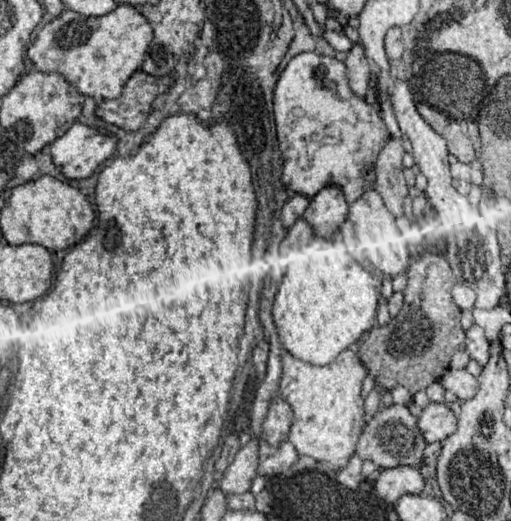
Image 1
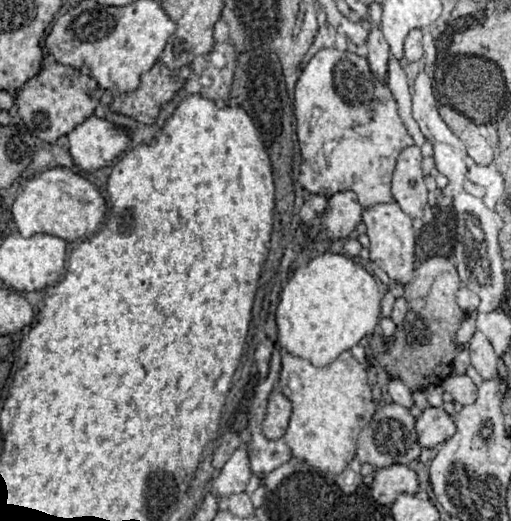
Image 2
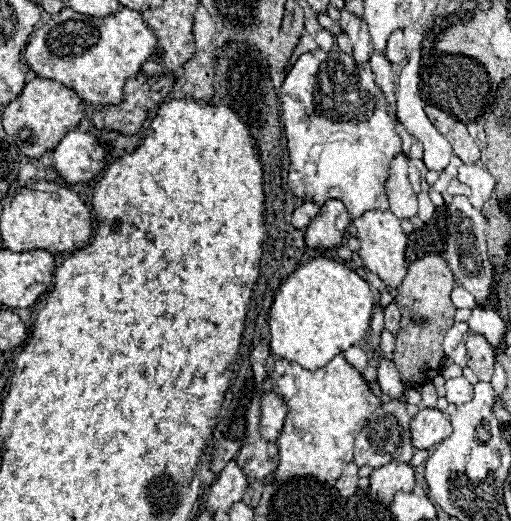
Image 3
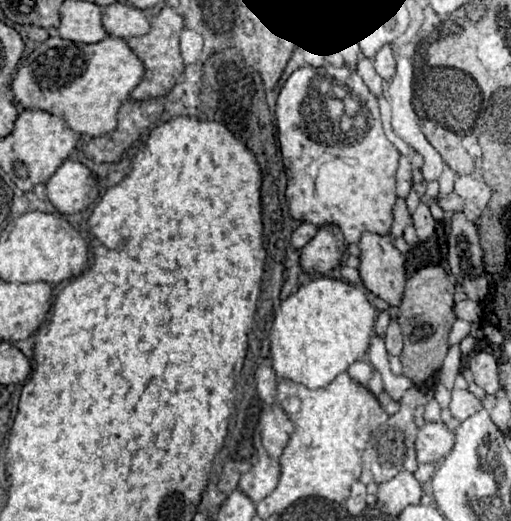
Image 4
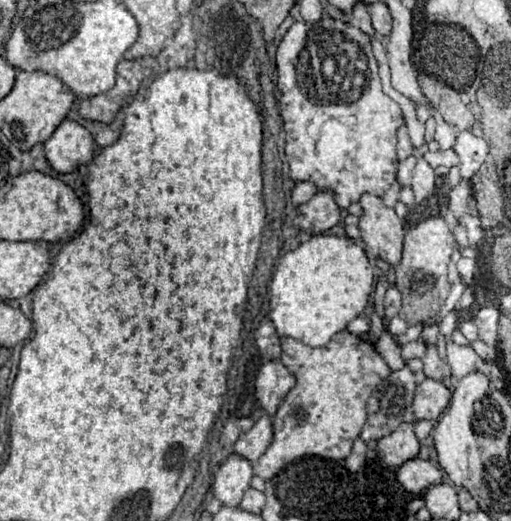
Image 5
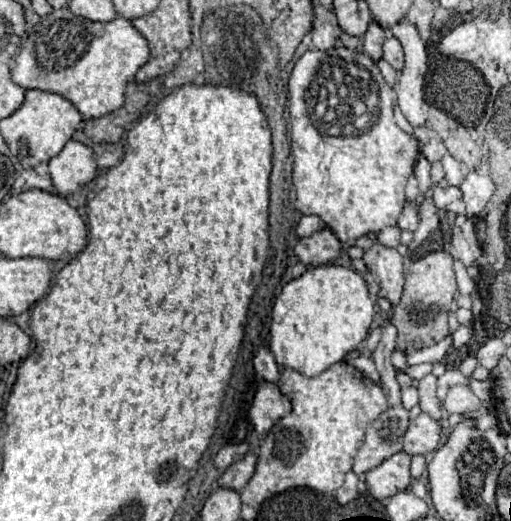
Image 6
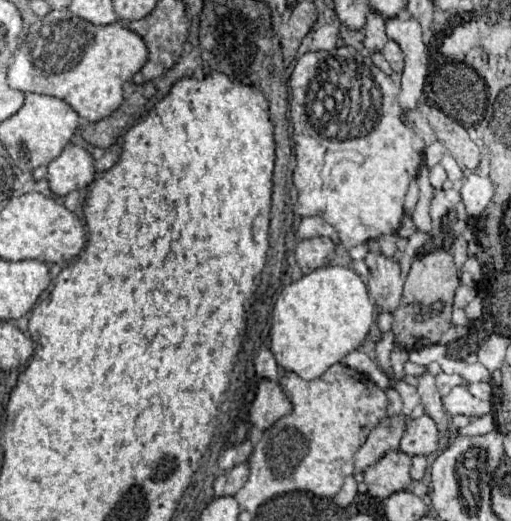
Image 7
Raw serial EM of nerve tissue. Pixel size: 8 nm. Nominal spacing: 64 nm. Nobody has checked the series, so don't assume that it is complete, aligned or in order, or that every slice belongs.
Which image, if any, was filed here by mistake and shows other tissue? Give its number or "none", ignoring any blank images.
none

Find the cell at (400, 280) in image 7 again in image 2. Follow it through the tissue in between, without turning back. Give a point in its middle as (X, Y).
(392, 240)

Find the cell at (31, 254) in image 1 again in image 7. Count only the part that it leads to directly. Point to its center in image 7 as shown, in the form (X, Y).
(12, 288)

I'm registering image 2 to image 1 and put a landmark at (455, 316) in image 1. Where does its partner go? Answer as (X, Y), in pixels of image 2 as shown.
(457, 319)

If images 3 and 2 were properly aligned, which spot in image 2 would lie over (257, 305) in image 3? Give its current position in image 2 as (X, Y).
(265, 301)

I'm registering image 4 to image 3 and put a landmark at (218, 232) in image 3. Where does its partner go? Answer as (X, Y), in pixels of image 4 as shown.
(216, 253)

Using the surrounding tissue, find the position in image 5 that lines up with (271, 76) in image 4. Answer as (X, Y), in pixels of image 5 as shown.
(269, 32)

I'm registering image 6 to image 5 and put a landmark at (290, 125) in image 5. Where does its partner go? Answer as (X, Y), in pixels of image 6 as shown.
(297, 152)

